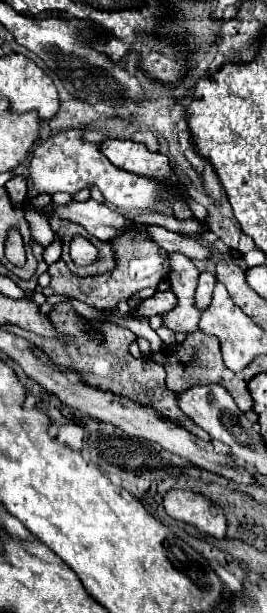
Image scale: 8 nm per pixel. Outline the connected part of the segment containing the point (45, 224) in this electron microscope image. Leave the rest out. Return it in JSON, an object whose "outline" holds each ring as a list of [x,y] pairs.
{"outline":[[[27,209],[27,225],[31,225],[31,235],[39,245],[47,247],[55,239],[55,233],[53,233],[45,213],[39,213],[35,209]]]}

